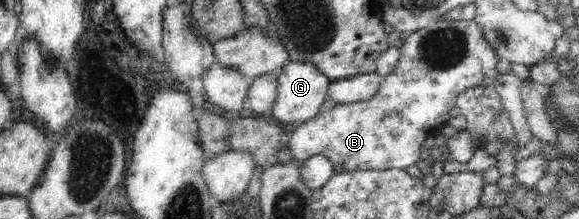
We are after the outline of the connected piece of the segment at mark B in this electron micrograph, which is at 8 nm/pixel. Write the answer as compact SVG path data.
M442 18L429 23L425 28L407 34L400 50L401 58L397 68L392 74L383 77L379 92L370 100L337 104L329 111L320 111L314 120L295 126L295 130L285 139L292 158L304 161L313 155L322 154L333 163L336 173L409 168L420 159L423 142L434 136L436 130L450 119L449 113L456 110L457 96L469 88L479 86L486 75L495 72L500 60L497 51L483 38L482 28L474 20Z

